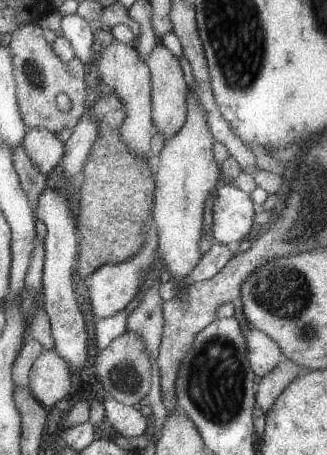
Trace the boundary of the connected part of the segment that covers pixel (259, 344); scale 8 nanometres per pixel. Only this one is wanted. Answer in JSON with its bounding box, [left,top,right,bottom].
[243,327,284,378]

